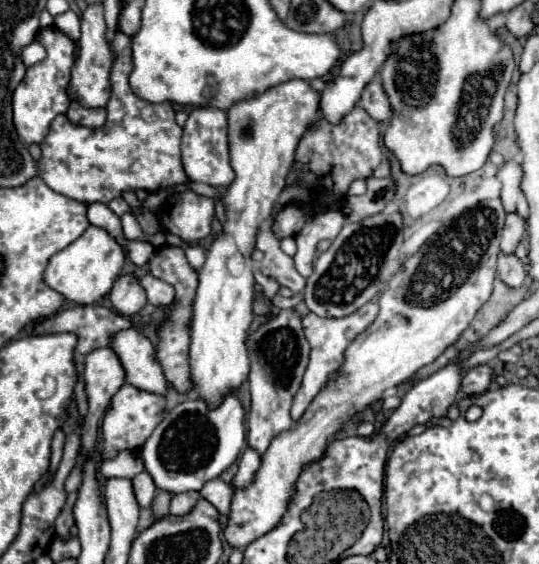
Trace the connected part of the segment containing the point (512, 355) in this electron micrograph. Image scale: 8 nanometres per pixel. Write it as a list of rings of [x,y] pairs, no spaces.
[[[515,344],[513,348],[499,352],[499,356],[497,356],[497,358],[499,358],[501,362],[505,362],[505,364],[507,364],[507,362],[517,362],[517,360],[521,358],[521,352],[523,352],[523,350],[521,350],[521,346],[519,346],[519,344]]]

